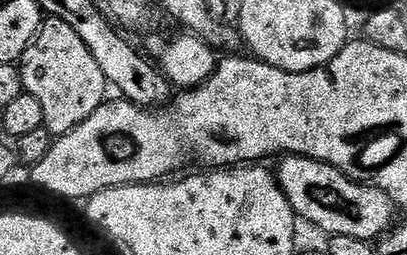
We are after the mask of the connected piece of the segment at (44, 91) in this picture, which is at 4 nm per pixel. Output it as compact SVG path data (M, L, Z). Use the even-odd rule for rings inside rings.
M46 17L42 21L41 29L37 31L36 38L26 48L25 54L19 62L25 93L35 96L35 100L39 100L39 104L43 107L44 129L54 136L71 132L76 126L83 124L83 120L87 120L87 116L91 116L91 112L95 112L95 108L99 108L107 101L107 94L105 94L107 83L99 64L95 64L95 56L91 56L87 44L83 44L83 40L79 40L79 36L73 31L71 24L63 24L63 20Z

